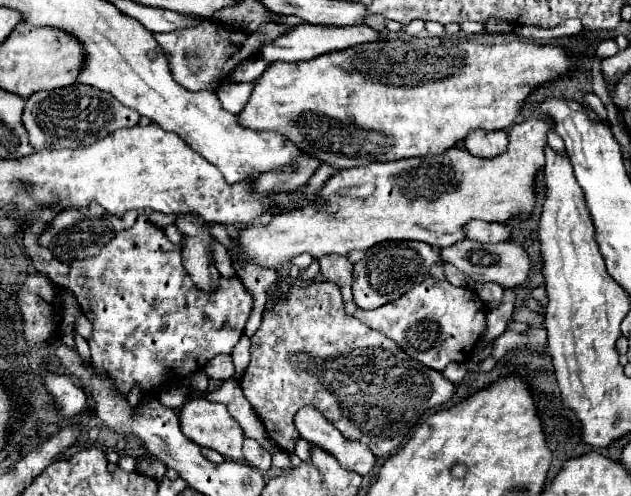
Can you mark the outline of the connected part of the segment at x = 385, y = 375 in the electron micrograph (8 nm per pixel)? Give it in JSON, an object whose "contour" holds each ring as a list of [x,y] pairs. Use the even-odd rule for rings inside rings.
{"contour":[[[313,282],[307,288],[291,286],[289,298],[263,314],[261,328],[251,338],[251,362],[241,378],[241,390],[263,422],[269,438],[285,452],[293,452],[293,440],[299,438],[293,424],[295,412],[303,406],[313,406],[343,436],[367,444],[377,458],[387,458],[411,438],[431,408],[453,396],[455,386],[441,372],[407,356],[389,336],[345,314],[343,304],[341,290],[333,282]]]}

